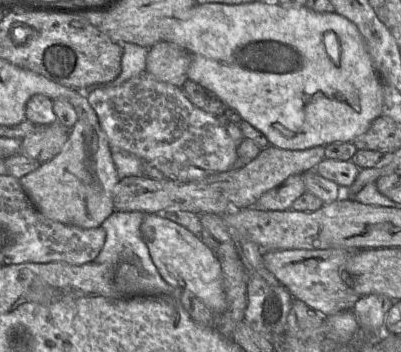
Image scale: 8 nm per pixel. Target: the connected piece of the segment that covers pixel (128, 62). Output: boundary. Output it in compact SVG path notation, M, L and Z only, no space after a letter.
M117 42L123 49L123 56L121 58L121 72L116 79L108 83L94 84L88 89L84 89L84 93L87 96L91 91L95 89L104 89L108 87L118 87L126 81L139 76L145 71L146 58L148 49L136 44Z

